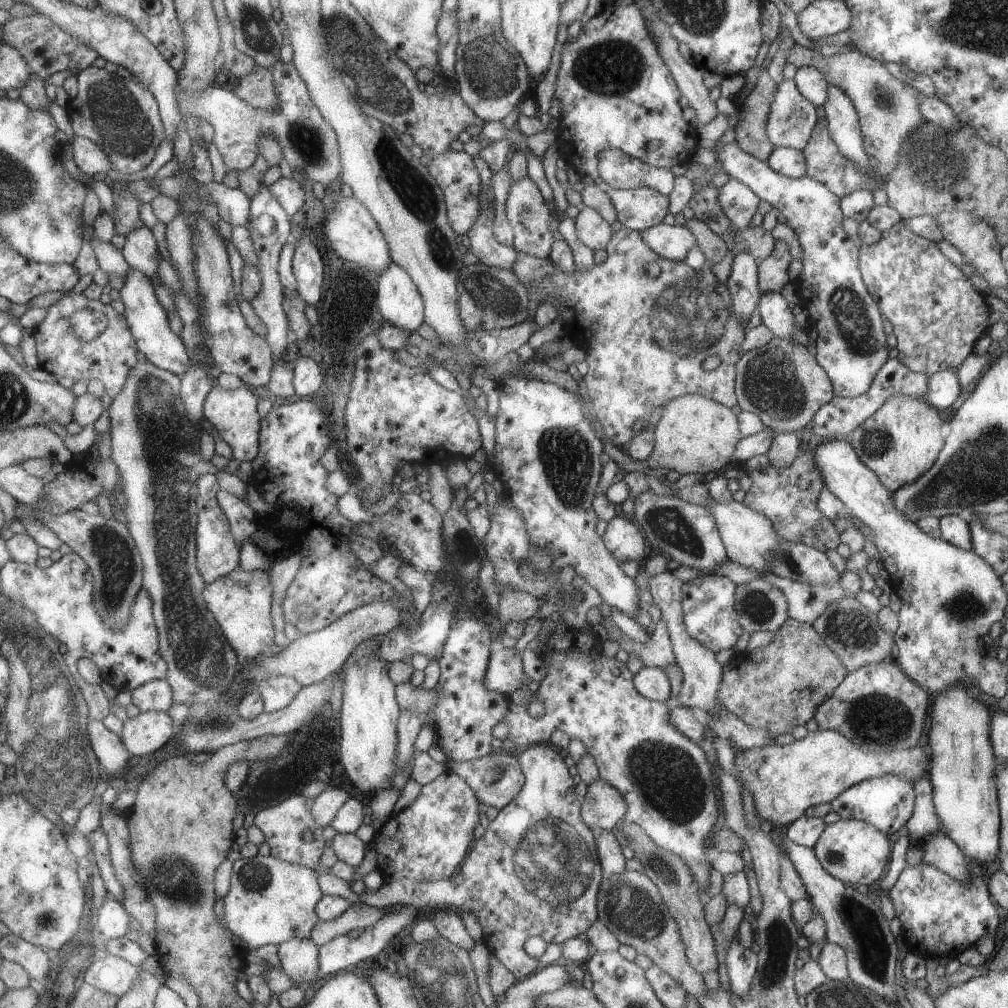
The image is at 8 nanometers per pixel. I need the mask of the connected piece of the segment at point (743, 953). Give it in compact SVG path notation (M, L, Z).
M733 938L727 951L725 963L730 982L730 993L748 993L751 979L758 965L758 956L751 949L743 949Z

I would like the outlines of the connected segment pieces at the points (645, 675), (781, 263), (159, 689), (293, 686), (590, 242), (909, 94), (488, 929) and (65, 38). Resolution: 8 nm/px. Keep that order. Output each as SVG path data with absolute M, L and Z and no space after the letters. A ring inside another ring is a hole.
M642 667L632 678L635 690L645 698L665 702L670 698L670 682L659 667Z
M780 239L774 240L773 250L757 264L758 289L764 292L779 291L789 283L787 268L792 258L789 256L787 244Z
M154 680L131 692L133 703L143 713L167 712L174 702L174 692L169 680Z
M281 675L268 677L264 681L260 681L256 684L256 688L259 688L263 695L265 710L268 713L274 713L287 708L301 686L297 684L293 677Z
M581 206L574 218L574 233L579 242L593 252L605 250L612 235L609 225L592 208Z
M794 42L793 47L785 52L787 52L785 56L787 64L795 66L796 69L805 65L816 68L827 84L837 86L851 99L860 124L862 147L870 167L879 177L889 174L897 164L900 146L907 136L913 135L914 128L924 121L917 106L917 91L909 84L891 76L882 63L869 58L855 48L826 57Z
M549 742L529 745L515 752L524 785L509 804L498 809L497 816L490 821L482 837L471 844L461 866L462 884L456 885L451 879L435 882L384 880L376 890L365 888L358 896L360 902L377 910L392 904L404 904L413 905L418 910L453 909L459 914L472 912L481 925L487 948L517 980L537 972L540 963L527 955L523 942L530 936L539 936L546 944L562 944L567 939L584 936L585 930L597 919L596 896L603 871L597 860L595 834L581 818L580 803L573 791L572 776L563 762L564 755Z
M39 13L22 19L12 18L3 23L2 27L4 38L1 41L20 50L32 72L41 75L43 80L61 71L73 74L83 72L100 56L96 50L65 32L64 28L53 22L52 18Z

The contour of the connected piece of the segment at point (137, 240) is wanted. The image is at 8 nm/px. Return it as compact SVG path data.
M143 226L130 233L122 250L133 269L144 272L151 280L160 278L161 252L155 234Z

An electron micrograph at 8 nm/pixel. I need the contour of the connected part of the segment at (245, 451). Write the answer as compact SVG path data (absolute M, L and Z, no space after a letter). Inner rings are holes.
M217 386L208 394L205 403L206 418L213 424L220 435L231 445L234 450L234 458L239 462L252 462L260 455L260 432L262 418L259 416L260 396L244 386L239 390L225 390Z

